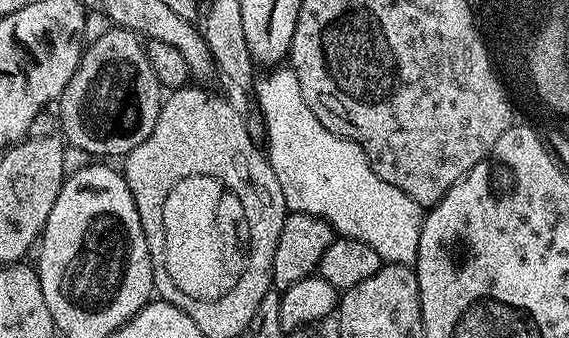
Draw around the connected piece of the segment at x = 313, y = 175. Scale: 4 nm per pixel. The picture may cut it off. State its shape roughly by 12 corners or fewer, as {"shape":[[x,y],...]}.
{"shape":[[255,81],[286,210],[412,266],[426,210],[303,103]]}

